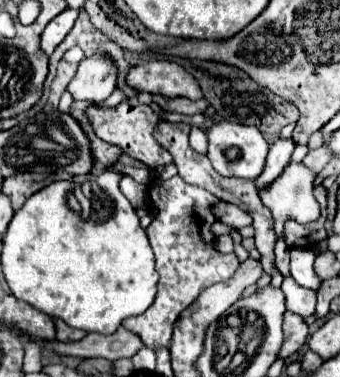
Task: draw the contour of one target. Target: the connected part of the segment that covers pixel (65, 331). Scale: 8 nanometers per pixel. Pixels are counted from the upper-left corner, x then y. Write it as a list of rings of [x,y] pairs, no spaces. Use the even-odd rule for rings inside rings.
[[[54,319],[54,325],[56,325],[56,339],[58,341],[78,341],[86,335],[82,329],[68,327],[62,319]]]

